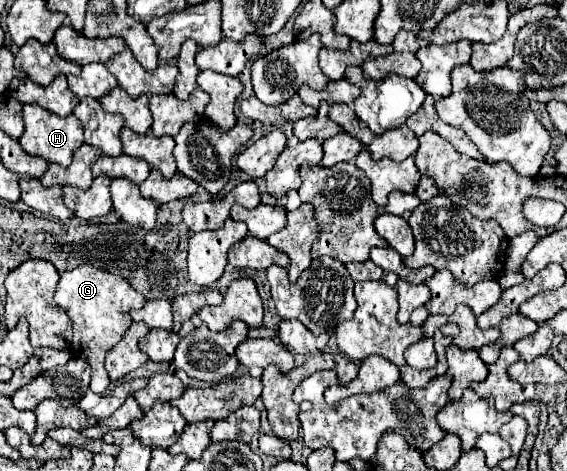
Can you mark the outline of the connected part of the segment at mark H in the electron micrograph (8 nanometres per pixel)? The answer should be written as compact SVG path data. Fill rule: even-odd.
M26 104L22 118L24 118L26 130L20 138L20 146L28 156L38 156L38 158L44 158L46 162L68 166L72 162L72 154L84 144L82 122L74 114L62 118L62 116L56 116L54 112L48 112L46 108L40 108L38 104Z

